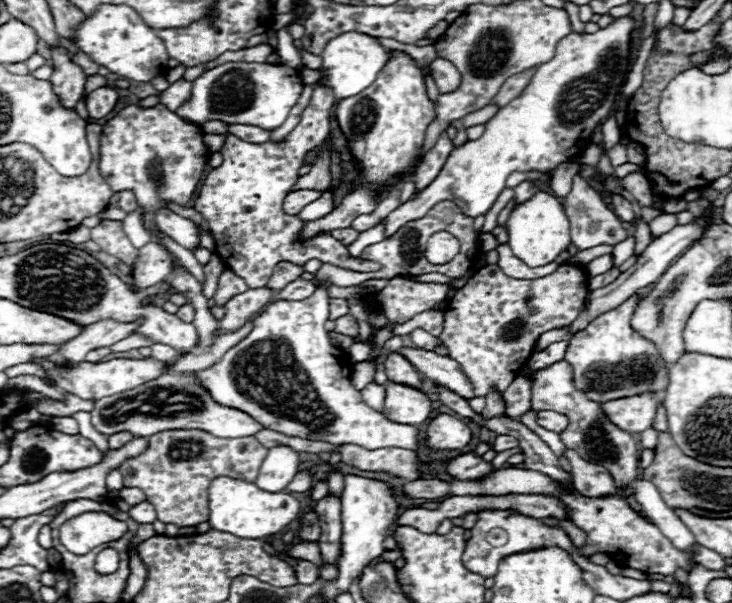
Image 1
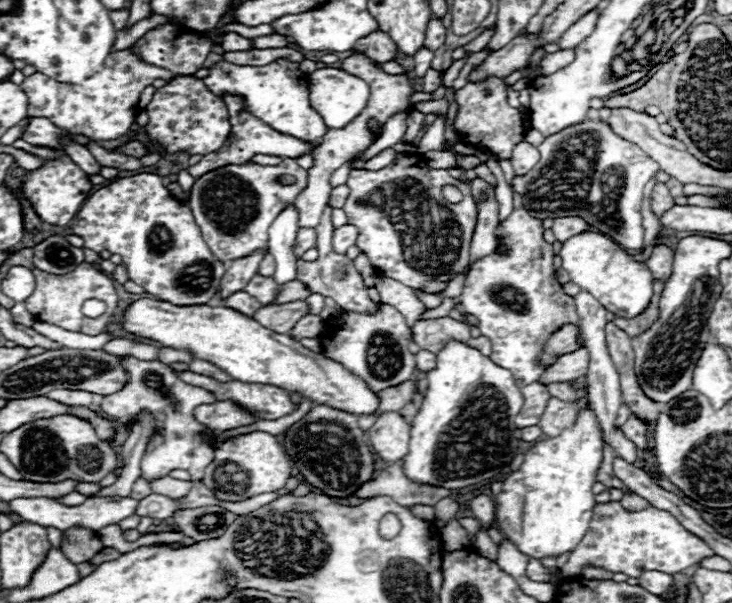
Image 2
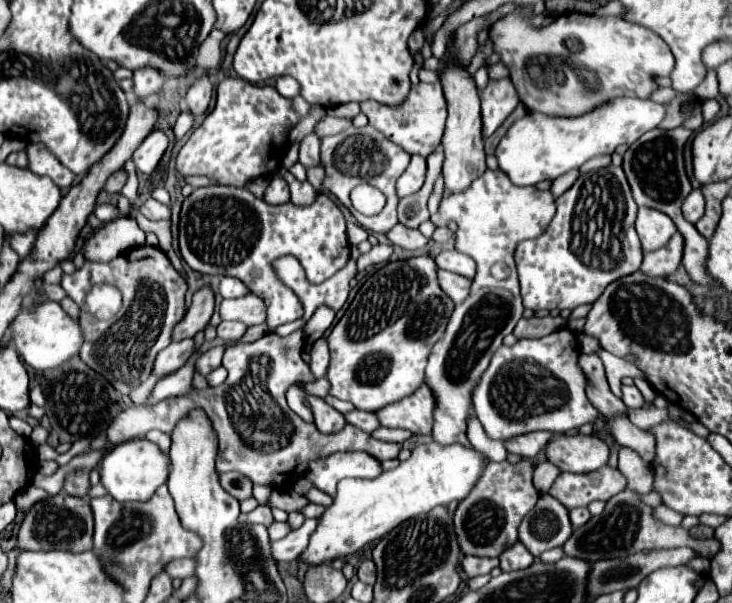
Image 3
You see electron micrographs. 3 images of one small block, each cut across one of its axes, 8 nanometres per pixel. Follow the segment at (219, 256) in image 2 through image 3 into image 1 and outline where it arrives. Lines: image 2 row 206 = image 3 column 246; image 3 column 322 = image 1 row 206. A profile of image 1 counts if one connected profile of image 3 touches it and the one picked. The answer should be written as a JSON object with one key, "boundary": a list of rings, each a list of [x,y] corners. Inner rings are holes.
{"boundary":[[[314,84],[312,100],[302,114],[300,124],[292,130],[286,144],[282,146],[274,142],[244,144],[244,140],[236,140],[236,136],[224,134],[226,142],[220,150],[224,162],[206,176],[194,208],[206,216],[210,224],[210,232],[216,240],[216,254],[232,272],[244,278],[250,288],[266,286],[276,264],[284,260],[304,266],[308,260],[316,258],[322,264],[332,264],[344,270],[380,270],[380,264],[376,262],[350,256],[348,248],[336,242],[330,234],[320,234],[308,244],[296,244],[294,238],[300,234],[304,222],[298,216],[284,214],[282,210],[284,198],[298,180],[298,170],[304,164],[304,156],[328,136],[334,102],[334,94],[328,86]]]}

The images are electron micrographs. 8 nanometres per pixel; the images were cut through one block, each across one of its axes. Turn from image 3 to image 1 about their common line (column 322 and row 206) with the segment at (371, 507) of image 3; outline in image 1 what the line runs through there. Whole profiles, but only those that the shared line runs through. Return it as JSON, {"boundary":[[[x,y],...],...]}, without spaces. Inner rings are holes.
{"boundary":[[[538,192],[524,204],[514,204],[510,218],[506,222],[506,230],[508,230],[508,246],[530,268],[554,262],[556,256],[570,246],[570,222],[566,218],[564,206],[556,196],[546,192]]]}

